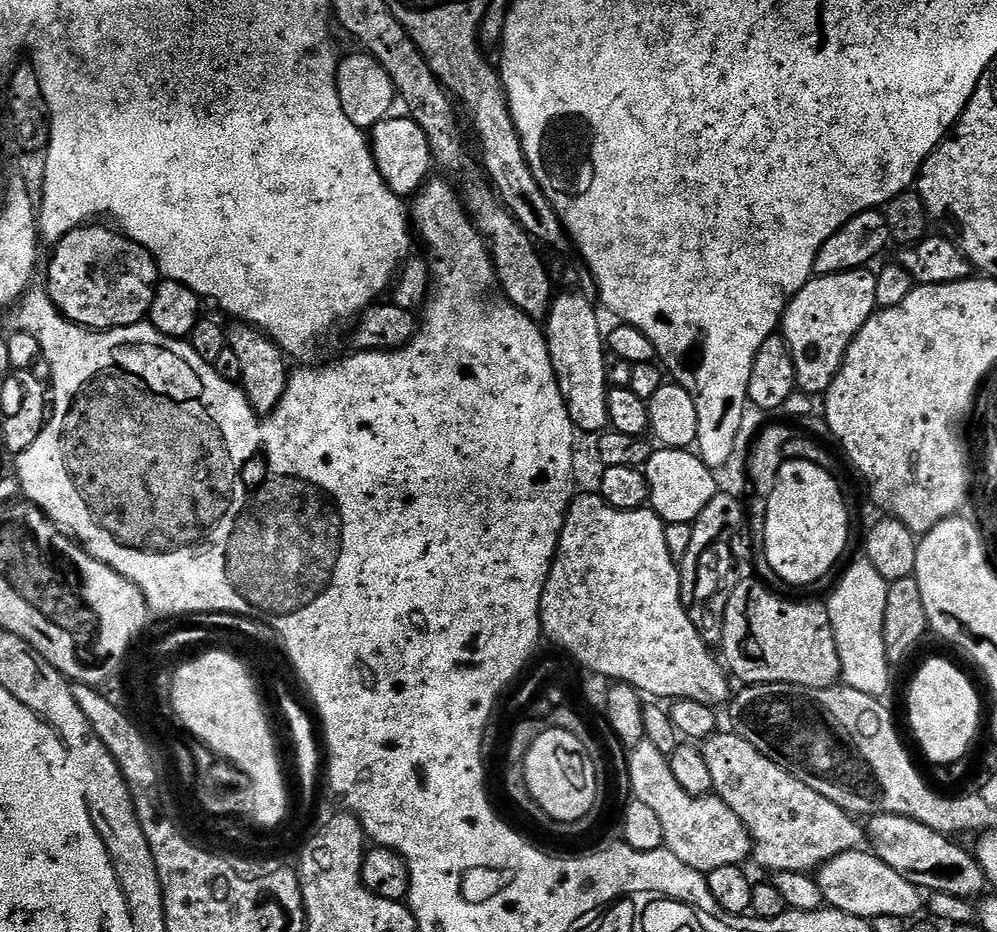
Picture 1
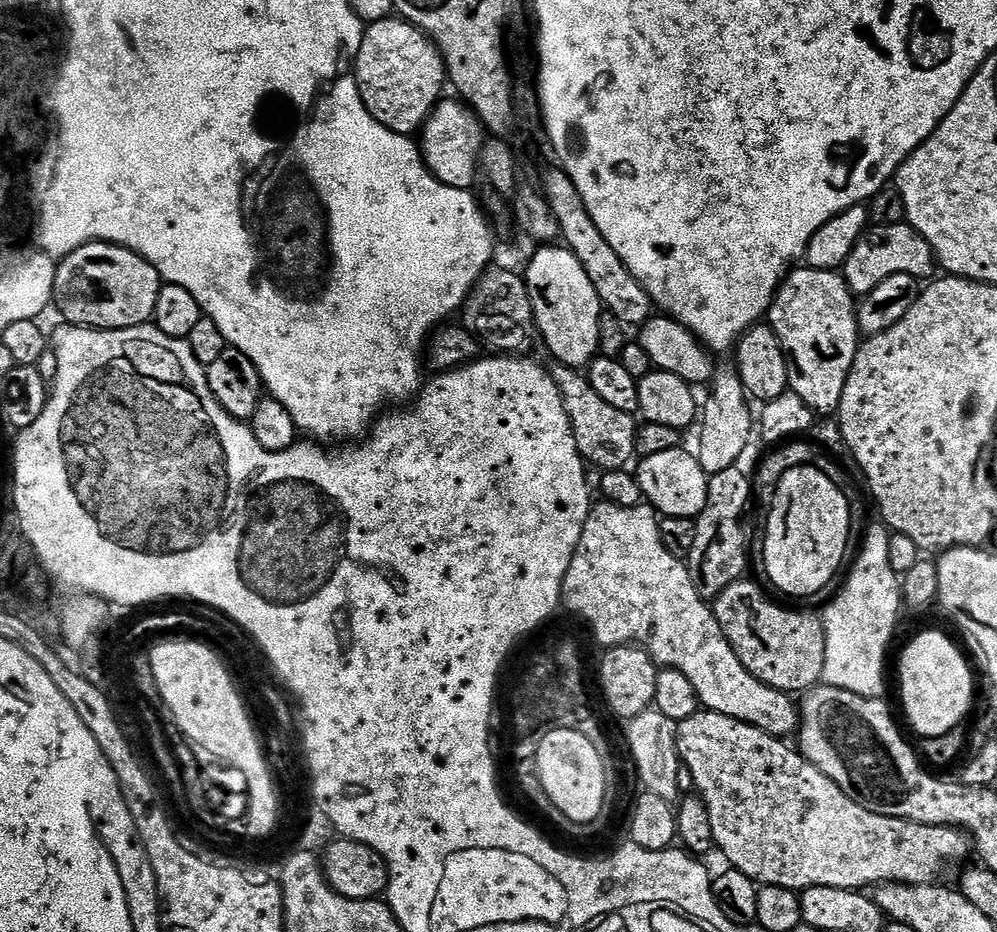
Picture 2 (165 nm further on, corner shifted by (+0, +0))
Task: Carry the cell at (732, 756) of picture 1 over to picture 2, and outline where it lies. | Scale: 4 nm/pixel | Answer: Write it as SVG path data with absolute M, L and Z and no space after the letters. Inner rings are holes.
M701 710L690 718L679 721L676 724L676 754L680 762L685 763L693 774L696 783L695 791L704 799L706 810L710 814L710 826L716 839L715 847L720 848L722 855L728 859L731 867L737 868L742 874L746 874L755 880L757 885L769 884L770 886L782 886L801 893L810 886L834 886L835 888L851 888L853 890L868 890L881 884L930 884L939 881L940 875L947 870L948 864L956 864L964 860L968 855L973 855L974 845L972 837L959 828L947 828L946 826L926 826L918 822L910 822L902 818L892 818L886 814L876 814L874 810L866 810L854 798L850 798L838 786L838 782L832 782L818 766L814 766L795 747L792 748L781 737L771 736L769 732L763 732L760 728L750 726L744 720L735 720L726 714Z

